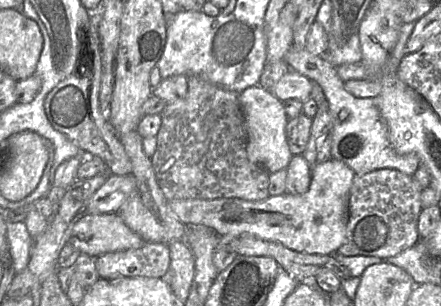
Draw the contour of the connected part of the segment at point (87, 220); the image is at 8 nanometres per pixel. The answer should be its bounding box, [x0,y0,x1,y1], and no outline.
[69,213,145,257]

